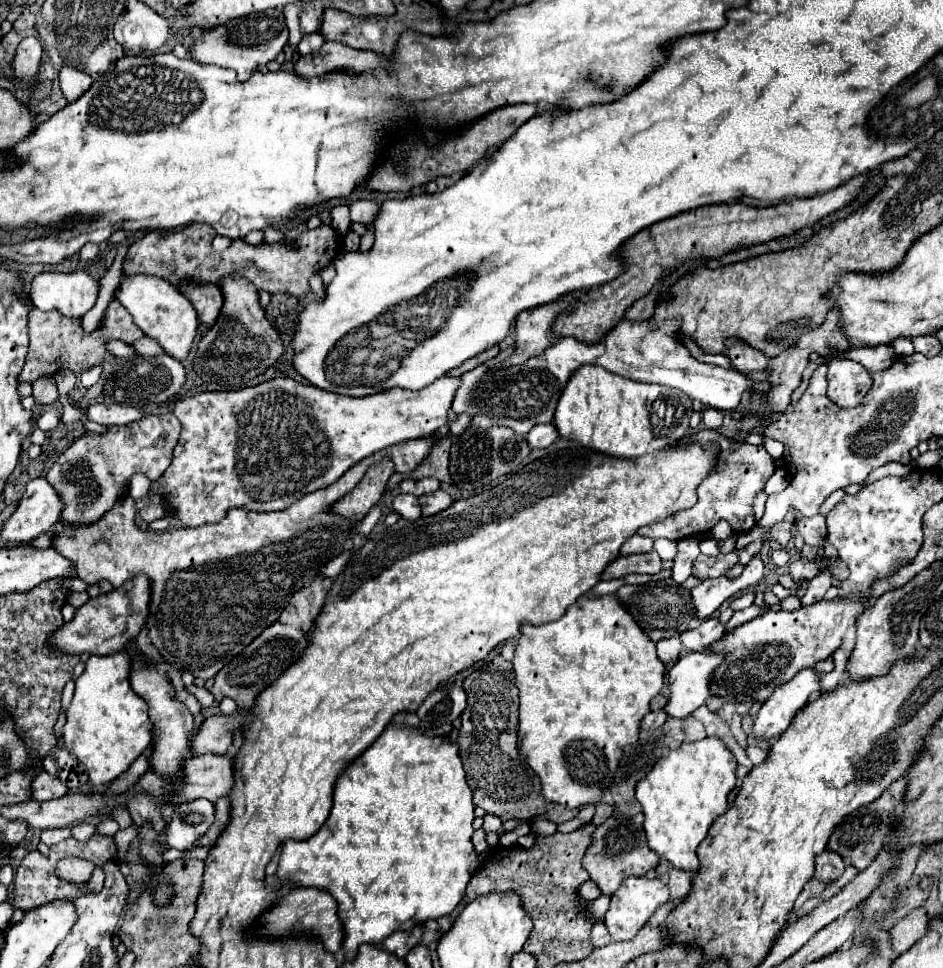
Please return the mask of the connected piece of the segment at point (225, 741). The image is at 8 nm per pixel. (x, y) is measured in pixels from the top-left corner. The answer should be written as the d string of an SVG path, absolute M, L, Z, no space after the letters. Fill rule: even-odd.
M237 711L231 717L225 717L225 715L207 717L201 723L199 731L195 733L195 739L191 743L191 753L193 755L205 755L205 753L225 755L231 747L233 731L239 731L245 717L249 717L249 711L245 713Z

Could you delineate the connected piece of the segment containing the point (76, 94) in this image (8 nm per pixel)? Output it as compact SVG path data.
M63 67L59 73L59 79L61 79L61 91L69 103L79 99L93 83L93 79L87 73L77 71L75 67Z

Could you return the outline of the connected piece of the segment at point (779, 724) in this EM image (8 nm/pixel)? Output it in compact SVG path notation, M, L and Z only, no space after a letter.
M803 669L791 681L777 687L757 713L753 727L755 737L771 739L783 733L791 725L795 713L807 705L809 695L819 689L819 675L813 669Z

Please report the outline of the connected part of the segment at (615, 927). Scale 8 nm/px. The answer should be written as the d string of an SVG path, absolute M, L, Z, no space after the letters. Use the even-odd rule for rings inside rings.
M643 875L643 877L629 877L621 883L621 887L611 895L611 905L607 913L603 915L603 923L607 925L607 931L611 933L613 941L629 941L635 937L635 933L645 925L645 921L655 913L659 905L669 901L669 889L665 883L661 883L657 877Z

